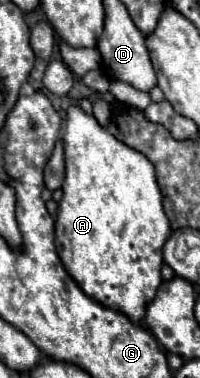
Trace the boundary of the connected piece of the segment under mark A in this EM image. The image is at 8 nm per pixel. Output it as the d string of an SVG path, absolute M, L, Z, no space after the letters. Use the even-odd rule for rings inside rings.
M79 107L67 109L63 145L63 197L55 217L55 245L59 259L87 297L113 311L121 309L121 313L127 315L133 323L141 323L147 311L147 303L155 297L155 291L161 285L163 245L171 235L169 221L161 205L163 195L155 179L155 169L143 153L127 147L125 143L119 143L95 121L95 117L83 113Z

